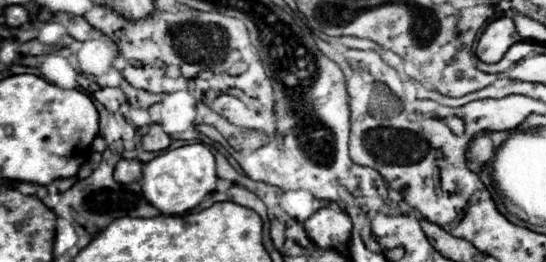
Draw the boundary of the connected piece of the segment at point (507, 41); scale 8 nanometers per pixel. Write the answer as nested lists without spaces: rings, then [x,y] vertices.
[[[500,16],[496,20],[492,20],[484,34],[480,36],[478,40],[478,46],[476,46],[476,56],[482,60],[482,62],[488,62],[488,64],[494,64],[498,62],[506,50],[518,42],[520,36],[516,32],[516,26],[510,18],[506,16]]]

